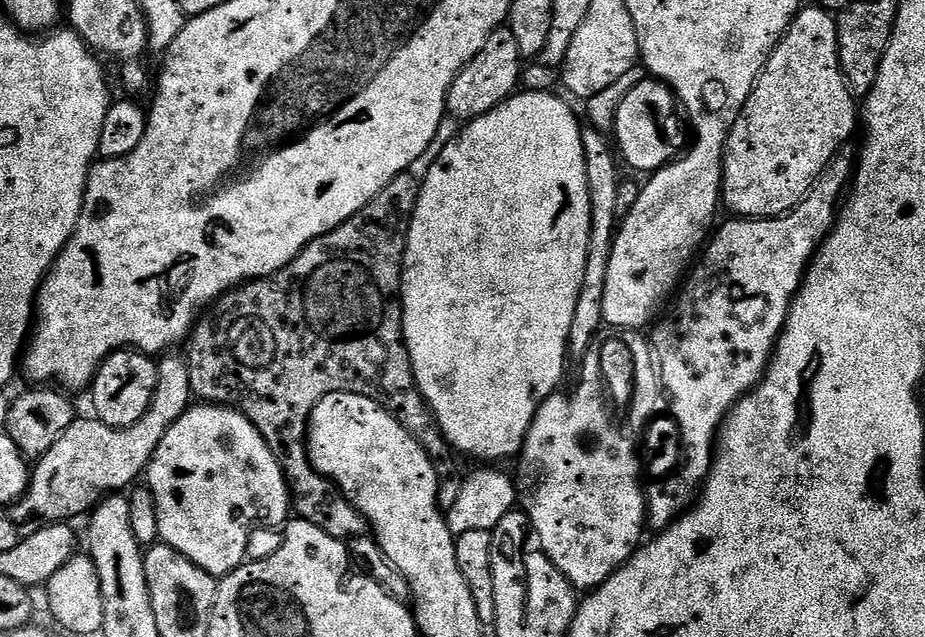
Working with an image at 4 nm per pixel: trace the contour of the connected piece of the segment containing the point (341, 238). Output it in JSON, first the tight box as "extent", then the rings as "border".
{"extent":[186,171,434,542],"border":[[[411,171],[395,176],[381,192],[374,194],[374,198],[361,212],[354,214],[349,220],[342,222],[324,236],[311,240],[282,270],[278,270],[273,276],[264,276],[261,280],[247,281],[239,285],[235,290],[224,293],[219,300],[215,301],[216,317],[213,318],[212,324],[208,321],[208,318],[201,319],[197,323],[190,337],[192,349],[186,352],[193,397],[200,402],[227,406],[240,411],[258,430],[258,434],[262,434],[262,438],[270,446],[270,450],[274,454],[274,458],[288,483],[290,504],[295,515],[299,519],[326,530],[326,534],[330,534],[330,538],[338,538],[345,542],[357,540],[358,537],[365,535],[369,531],[368,519],[345,498],[343,492],[340,491],[340,487],[332,480],[327,480],[308,459],[308,449],[306,447],[308,421],[312,411],[318,406],[318,402],[322,402],[322,398],[326,394],[334,394],[335,392],[362,394],[398,414],[398,419],[406,431],[417,438],[423,437],[423,432],[433,431],[434,428],[432,410],[421,396],[420,391],[415,387],[416,379],[412,373],[412,363],[408,357],[408,348],[404,344],[404,305],[400,299],[400,286],[404,279],[404,251],[408,245],[408,228],[412,224],[412,215],[420,197],[420,186],[421,181],[414,179]]]}

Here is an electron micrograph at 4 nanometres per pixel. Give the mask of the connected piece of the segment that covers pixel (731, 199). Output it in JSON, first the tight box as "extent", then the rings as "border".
{"extent":[722,7,858,220],"border":[[[801,7],[788,33],[760,71],[746,106],[742,106],[740,117],[728,132],[728,147],[724,149],[722,204],[732,211],[733,217],[767,220],[798,207],[828,163],[851,141],[848,139],[856,124],[858,128],[858,100],[848,89],[844,71],[840,69],[836,22],[837,17],[829,9]]]}

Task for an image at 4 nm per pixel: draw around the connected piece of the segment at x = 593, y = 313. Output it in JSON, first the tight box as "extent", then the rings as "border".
{"extent":[568,126,620,358],"border":[[[591,126],[585,127],[582,134],[583,152],[586,154],[587,190],[590,191],[591,232],[583,288],[579,294],[578,305],[575,307],[574,321],[571,323],[568,339],[569,353],[577,358],[588,354],[598,328],[603,325],[602,298],[605,294],[606,270],[609,266],[612,243],[615,240],[615,229],[618,224],[617,186],[620,181],[618,158],[607,135]]]}

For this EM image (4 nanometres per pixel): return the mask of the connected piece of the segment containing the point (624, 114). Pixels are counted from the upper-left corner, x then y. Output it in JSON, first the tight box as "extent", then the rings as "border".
{"extent":[612,78,686,174],"border":[[[645,78],[622,98],[622,106],[618,106],[612,127],[614,148],[624,164],[628,163],[643,174],[651,174],[671,164],[685,151],[684,128],[686,132],[686,120],[678,107],[675,92],[663,80]]]}

